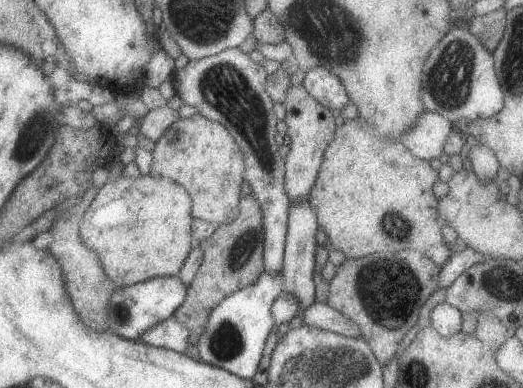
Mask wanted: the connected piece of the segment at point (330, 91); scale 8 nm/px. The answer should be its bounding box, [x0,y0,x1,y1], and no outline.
[302,66,351,111]

